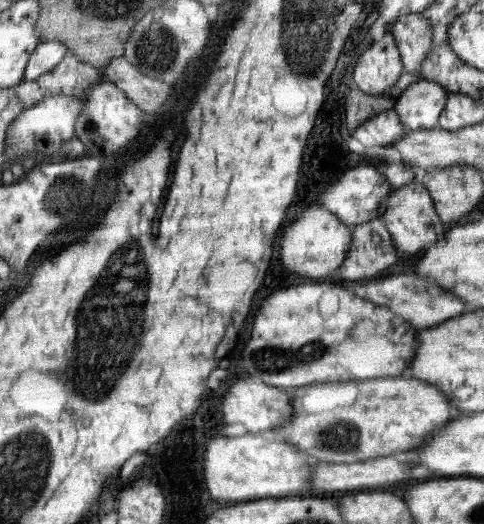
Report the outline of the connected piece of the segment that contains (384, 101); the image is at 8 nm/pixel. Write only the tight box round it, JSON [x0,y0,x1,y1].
[346,71,422,129]

